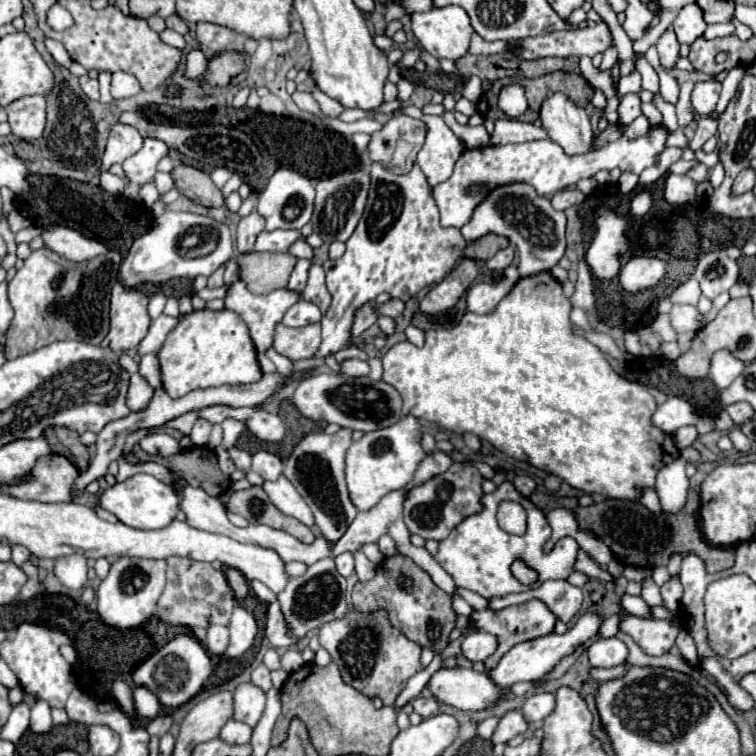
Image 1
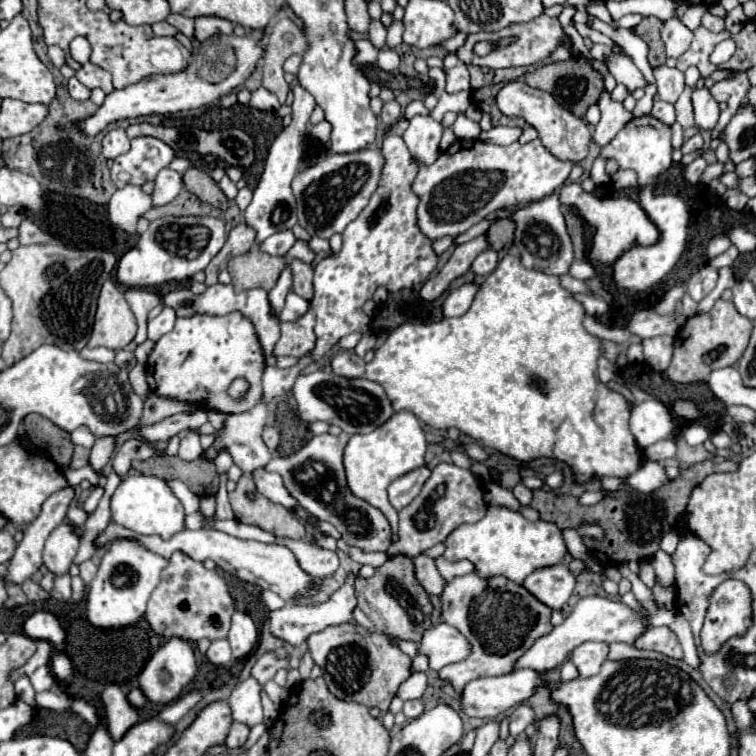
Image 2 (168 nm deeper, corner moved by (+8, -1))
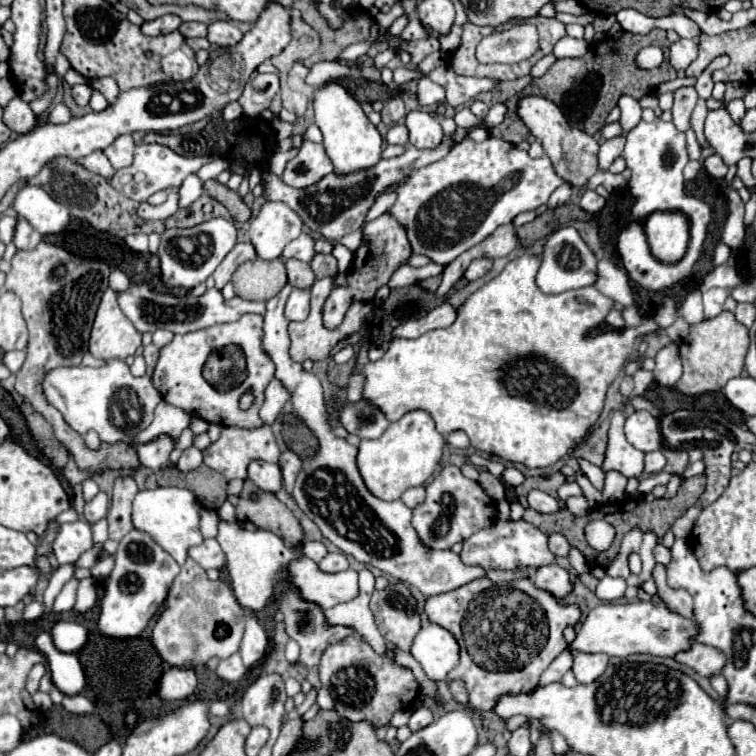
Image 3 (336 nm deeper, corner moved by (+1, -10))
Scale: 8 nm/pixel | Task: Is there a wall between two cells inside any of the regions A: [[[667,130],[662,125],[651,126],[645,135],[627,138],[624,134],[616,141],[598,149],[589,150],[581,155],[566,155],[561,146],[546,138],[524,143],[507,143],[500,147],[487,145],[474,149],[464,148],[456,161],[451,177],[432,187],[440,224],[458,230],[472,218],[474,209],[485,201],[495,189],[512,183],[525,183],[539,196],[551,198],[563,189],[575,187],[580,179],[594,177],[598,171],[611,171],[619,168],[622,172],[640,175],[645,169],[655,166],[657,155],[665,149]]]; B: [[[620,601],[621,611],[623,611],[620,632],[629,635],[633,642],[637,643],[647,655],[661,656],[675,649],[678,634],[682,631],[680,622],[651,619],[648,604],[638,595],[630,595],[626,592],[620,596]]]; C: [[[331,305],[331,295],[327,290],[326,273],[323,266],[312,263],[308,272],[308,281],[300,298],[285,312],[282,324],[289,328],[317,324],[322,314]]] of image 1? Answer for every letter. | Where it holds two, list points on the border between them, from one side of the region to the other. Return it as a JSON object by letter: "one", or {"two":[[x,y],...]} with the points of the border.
{"A":"one","B":{"two":[[623,611],[636,615],[648,617]]},"C":{"two":[[300,298],[310,300],[319,309],[321,314]]}}

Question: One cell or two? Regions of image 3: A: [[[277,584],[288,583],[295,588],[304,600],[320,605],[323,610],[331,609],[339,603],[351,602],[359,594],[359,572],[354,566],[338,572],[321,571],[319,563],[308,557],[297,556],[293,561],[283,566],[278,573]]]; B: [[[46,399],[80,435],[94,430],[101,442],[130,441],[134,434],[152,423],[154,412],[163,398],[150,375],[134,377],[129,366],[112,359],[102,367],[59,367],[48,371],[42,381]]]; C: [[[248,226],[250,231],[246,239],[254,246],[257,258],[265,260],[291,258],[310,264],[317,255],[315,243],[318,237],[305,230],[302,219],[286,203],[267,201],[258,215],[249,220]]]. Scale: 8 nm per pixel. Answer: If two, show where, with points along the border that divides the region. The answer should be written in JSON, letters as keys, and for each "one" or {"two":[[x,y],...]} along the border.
{"A":"one","B":"one","C":{"two":[[304,230],[282,250],[281,257]]}}

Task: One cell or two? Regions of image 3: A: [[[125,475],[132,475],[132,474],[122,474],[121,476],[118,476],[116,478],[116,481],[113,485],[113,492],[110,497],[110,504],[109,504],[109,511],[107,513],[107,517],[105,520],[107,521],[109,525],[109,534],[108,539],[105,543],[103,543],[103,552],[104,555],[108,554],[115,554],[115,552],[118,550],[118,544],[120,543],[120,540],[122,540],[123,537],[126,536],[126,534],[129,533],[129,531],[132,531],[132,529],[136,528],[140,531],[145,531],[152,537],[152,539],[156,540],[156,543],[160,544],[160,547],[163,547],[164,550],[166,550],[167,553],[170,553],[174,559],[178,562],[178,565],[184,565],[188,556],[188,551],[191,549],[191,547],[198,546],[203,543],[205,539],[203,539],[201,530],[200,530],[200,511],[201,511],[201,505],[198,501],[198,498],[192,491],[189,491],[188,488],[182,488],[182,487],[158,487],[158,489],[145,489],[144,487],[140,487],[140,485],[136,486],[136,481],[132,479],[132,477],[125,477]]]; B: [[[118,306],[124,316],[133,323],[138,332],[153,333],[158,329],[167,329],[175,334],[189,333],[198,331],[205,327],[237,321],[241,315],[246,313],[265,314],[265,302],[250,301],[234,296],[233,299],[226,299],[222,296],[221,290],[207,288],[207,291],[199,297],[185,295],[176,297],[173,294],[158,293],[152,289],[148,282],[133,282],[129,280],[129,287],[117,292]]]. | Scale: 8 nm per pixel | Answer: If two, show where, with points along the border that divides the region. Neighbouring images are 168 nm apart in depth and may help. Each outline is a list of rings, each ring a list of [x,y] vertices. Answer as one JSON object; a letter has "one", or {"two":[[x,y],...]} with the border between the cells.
{"A":{"two":[[141,488],[132,499],[130,516],[135,527]]},"B":"one"}

